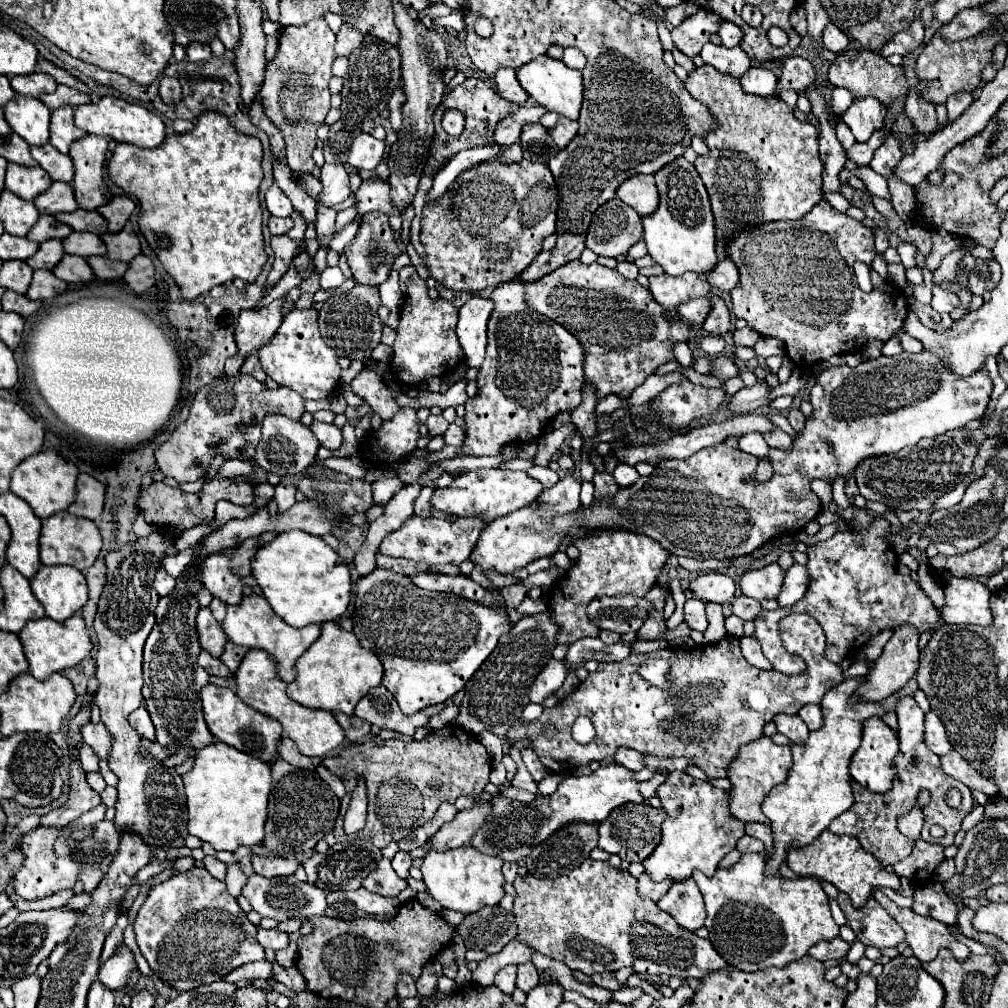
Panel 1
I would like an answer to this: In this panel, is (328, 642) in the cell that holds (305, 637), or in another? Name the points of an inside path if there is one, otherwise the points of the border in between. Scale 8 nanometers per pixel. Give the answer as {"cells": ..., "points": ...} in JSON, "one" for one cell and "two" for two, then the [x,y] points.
{"cells":"two","points":[[287,685],[293,682],[296,677],[295,665],[300,656],[320,637],[320,625]]}

